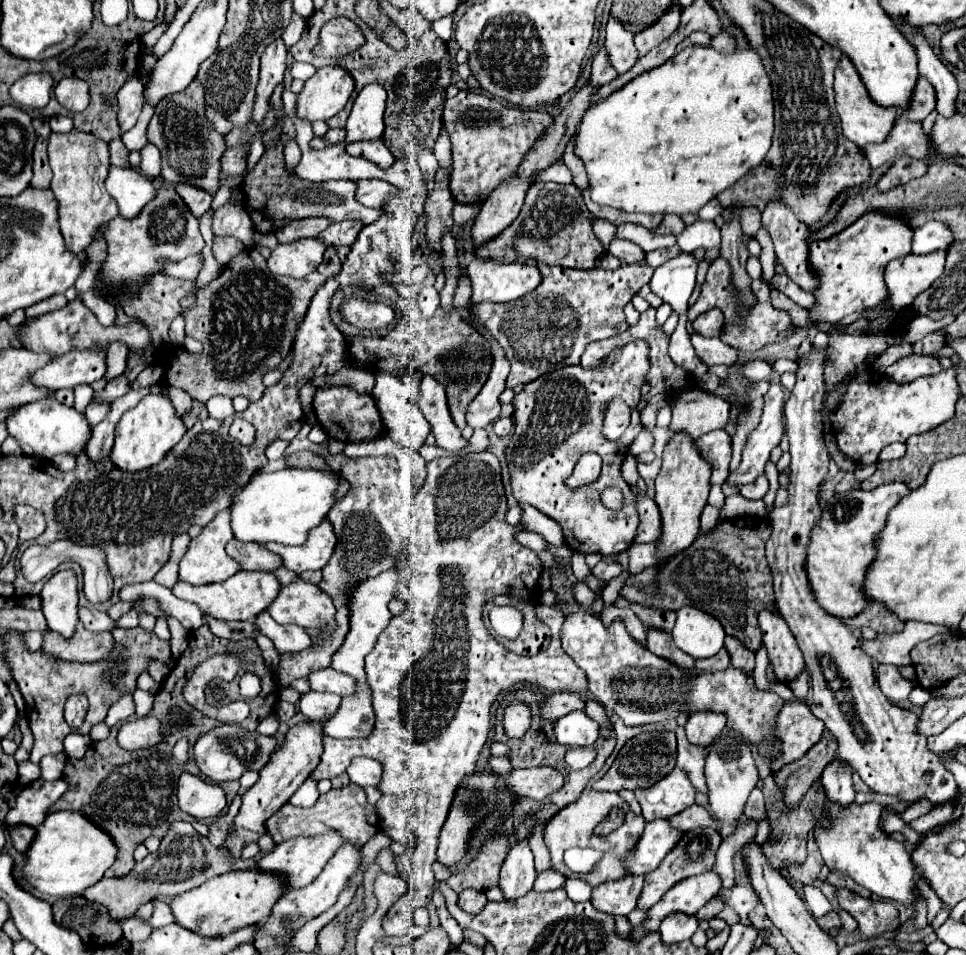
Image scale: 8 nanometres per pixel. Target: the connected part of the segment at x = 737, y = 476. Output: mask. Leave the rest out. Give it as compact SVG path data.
M772 384L764 396L764 414L758 428L748 436L748 442L742 450L742 464L736 472L730 472L728 482L732 486L742 486L754 482L764 474L764 466L770 460L770 452L784 438L784 388Z

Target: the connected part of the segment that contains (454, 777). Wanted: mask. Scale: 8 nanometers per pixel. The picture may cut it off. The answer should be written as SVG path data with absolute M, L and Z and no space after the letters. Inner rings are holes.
M470 452L470 454L462 454L462 456L444 456L444 458L434 458L426 464L426 480L422 484L422 488L418 490L416 498L414 498L414 504L412 504L412 536L406 544L406 550L402 550L398 556L396 556L396 566L394 570L398 572L398 588L396 588L396 598L404 602L404 612L396 618L392 618L388 622L388 626L380 632L378 640L376 640L376 646L374 650L366 656L366 682L372 690L372 708L374 708L374 714L376 714L376 726L374 730L370 732L370 736L366 738L354 738L354 740L332 740L332 738L326 738L324 740L324 754L322 754L322 760L318 764L318 768L310 774L314 780L322 780L322 778L332 778L332 776L338 776L342 774L350 760L356 758L356 756L368 756L368 758L374 758L378 762L382 762L384 766L384 776L378 784L378 790L380 794L390 794L398 800L400 806L408 806L408 808L414 808L412 816L414 816L414 828L410 828L414 834L416 834L416 848L412 854L408 854L408 870L410 870L410 878L408 878L408 886L410 886L410 892L406 892L384 916L382 920L382 928L388 936L406 936L410 932L416 930L414 926L414 920L412 920L412 914L416 908L420 906L428 906L428 902L432 900L432 882L434 882L434 872L432 872L432 862L436 860L436 848L438 848L438 840L440 840L440 830L448 818L448 812L450 812L450 806L452 806L452 800L456 796L456 790L458 786L464 782L464 778L468 778L470 774L474 774L474 768L476 768L476 760L488 740L488 732L490 732L490 708L492 704L496 702L496 698L502 694L502 692L508 692L512 688L518 688L518 686L538 686L542 690L568 690L568 692L586 692L588 690L588 680L586 680L586 674L580 666L576 666L576 662L562 650L560 646L560 610L558 608L552 608L552 606L546 606L538 600L538 580L540 580L540 574L542 574L542 560L538 558L536 552L532 552L530 548L522 546L518 540L516 540L516 534L518 532L524 532L526 528L522 524L516 524L516 526L510 526L506 522L506 512L508 512L508 500L506 500L506 494L504 494L504 484L502 484L502 474L500 474L500 462L494 454L490 452ZM472 594L482 594L482 602L466 602L468 596ZM496 596L510 596L510 598L520 598L524 602L532 602L534 610L536 610L536 616L550 628L552 632L552 638L550 638L550 646L536 654L536 656L520 656L520 654L512 654L510 650L506 650L502 644L498 644L490 632L486 630L484 626L484 620L482 620L482 612L488 604L488 600L496 598Z

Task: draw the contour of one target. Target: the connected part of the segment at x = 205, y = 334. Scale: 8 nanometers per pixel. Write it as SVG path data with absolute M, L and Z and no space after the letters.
M332 246L326 250L324 260L316 270L318 274L314 272L300 280L270 274L266 258L254 248L246 248L232 258L232 264L222 270L220 278L198 292L194 308L184 316L186 334L202 342L202 354L188 356L180 348L174 348L174 352L168 352L168 358L160 360L166 370L162 380L168 386L182 388L194 400L204 404L216 394L258 400L264 394L262 376L274 370L292 350L298 324L304 320L316 288L338 270L340 258Z

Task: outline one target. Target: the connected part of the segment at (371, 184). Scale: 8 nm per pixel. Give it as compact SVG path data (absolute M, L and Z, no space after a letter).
M358 180L356 182L356 200L368 208L380 208L380 204L384 204L384 200L388 196L396 196L398 188L394 188L392 184L384 182L384 180Z

